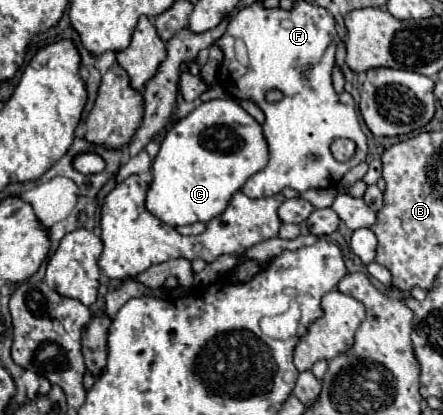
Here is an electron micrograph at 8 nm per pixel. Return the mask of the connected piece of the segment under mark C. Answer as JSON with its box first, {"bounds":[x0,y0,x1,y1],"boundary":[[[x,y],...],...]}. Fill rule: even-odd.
{"bounds":[146,99,268,227],"boundary":[[[212,99],[176,121],[152,165],[154,181],[146,195],[152,215],[170,227],[210,221],[220,215],[250,175],[266,167],[268,145],[260,123],[234,99]]]}

